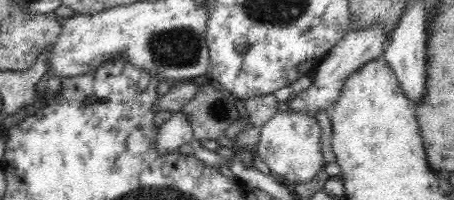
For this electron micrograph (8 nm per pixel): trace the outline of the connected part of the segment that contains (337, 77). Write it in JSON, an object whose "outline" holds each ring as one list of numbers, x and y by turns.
{"outline":[[371,26,366,30,347,32,316,66,316,76,313,83,289,100,290,109,295,110,295,112,309,113,313,118,318,112,324,112,329,117,332,105,341,95,343,84,347,81,347,78,353,75,362,65,382,57,384,53,383,41,385,41,385,30,381,26]]}

